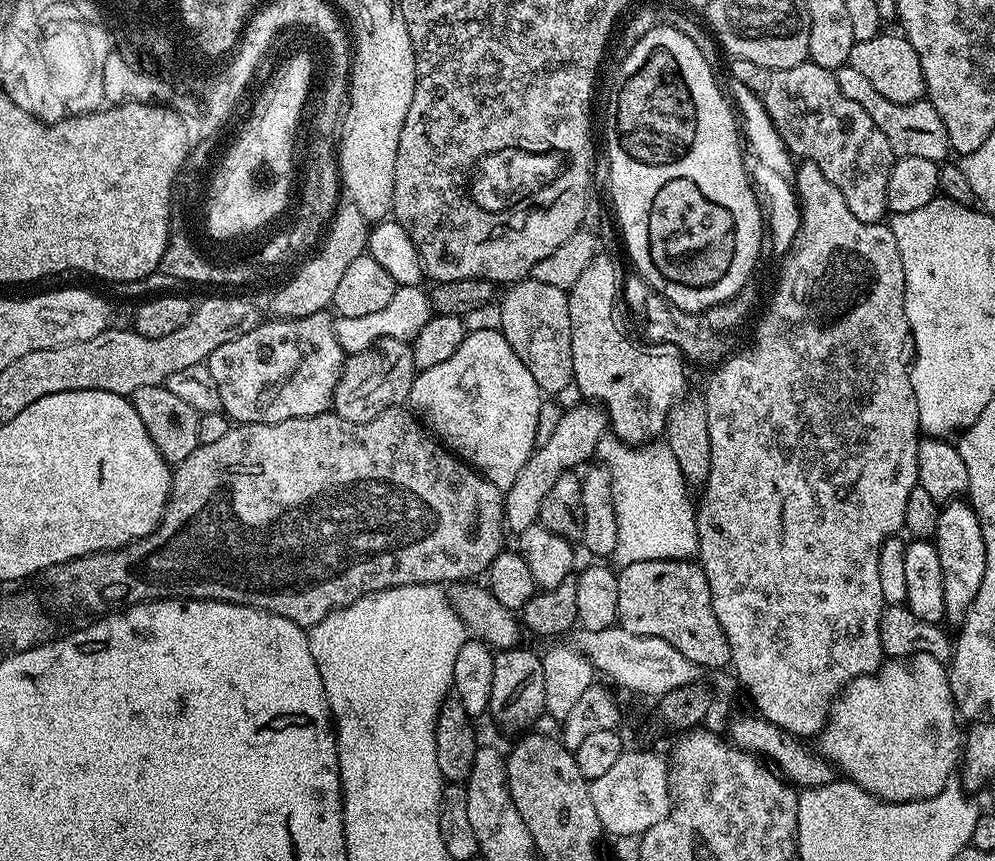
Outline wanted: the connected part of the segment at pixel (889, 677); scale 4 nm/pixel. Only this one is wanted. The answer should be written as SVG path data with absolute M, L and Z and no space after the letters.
M921 654L911 657L910 662L885 662L880 665L875 674L859 676L858 679L851 680L844 687L844 691L837 696L831 712L828 713L828 723L825 724L818 737L818 743L820 743L818 751L841 777L851 780L853 784L856 784L862 790L866 790L872 796L876 796L880 800L888 800L891 804L911 804L917 800L925 800L934 794L938 794L953 779L952 771L955 768L957 771L958 761L962 756L962 732L960 736L959 726L961 727L958 723L956 703L952 697L945 665L939 664L933 656Z

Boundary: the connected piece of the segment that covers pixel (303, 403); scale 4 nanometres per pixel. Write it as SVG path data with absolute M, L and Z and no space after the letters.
M327 311L315 312L302 318L286 320L283 318L274 318L273 321L265 319L254 330L234 338L234 342L226 342L226 346L218 346L214 354L207 358L207 366L210 375L213 376L215 384L218 385L218 394L222 394L222 411L229 421L236 424L273 424L274 422L286 422L286 418L306 418L307 416L317 416L332 408L332 399L336 394L336 387L340 381L340 375L344 369L346 353L342 346L336 340L336 321Z

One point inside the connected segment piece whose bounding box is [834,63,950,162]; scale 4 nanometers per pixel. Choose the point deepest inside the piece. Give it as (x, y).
(915, 130)

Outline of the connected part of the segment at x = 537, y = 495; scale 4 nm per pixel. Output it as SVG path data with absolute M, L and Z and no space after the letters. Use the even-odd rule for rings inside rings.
M579 402L568 408L556 420L548 441L541 443L532 453L526 466L514 480L514 486L506 490L504 498L504 522L509 533L519 534L540 519L542 501L554 487L554 482L562 478L562 474L587 465L597 455L600 443L605 440L609 431L608 414L595 402ZM590 459L590 460L588 460ZM579 464L582 464L581 466Z

